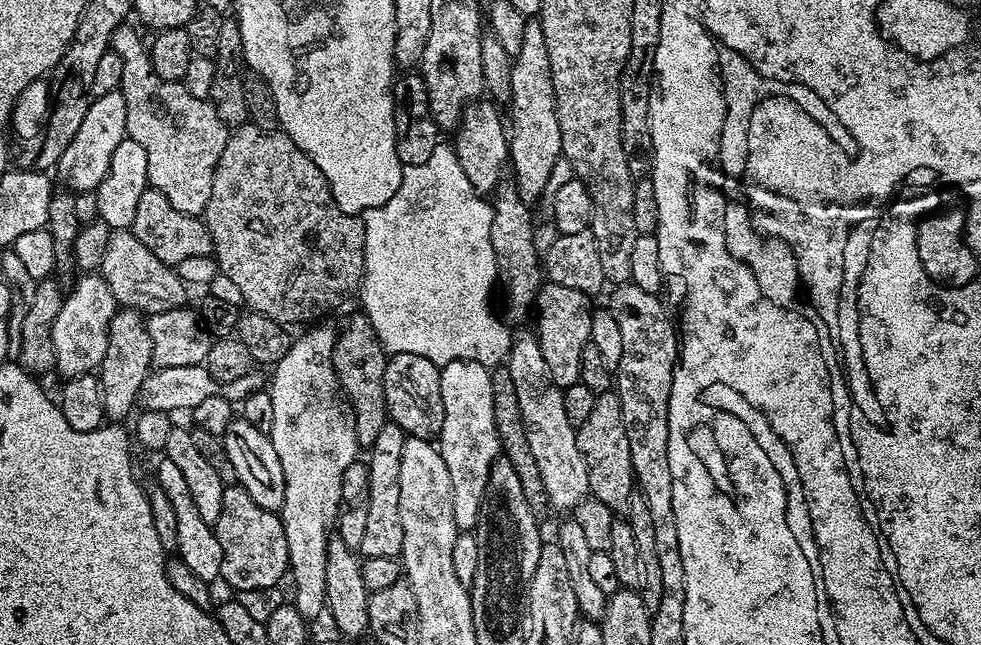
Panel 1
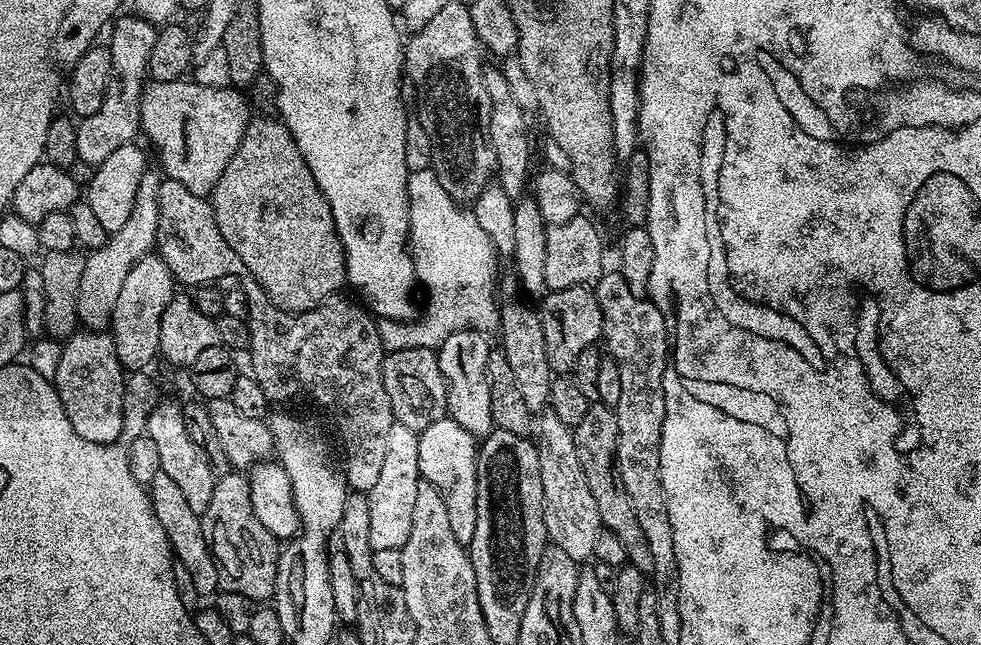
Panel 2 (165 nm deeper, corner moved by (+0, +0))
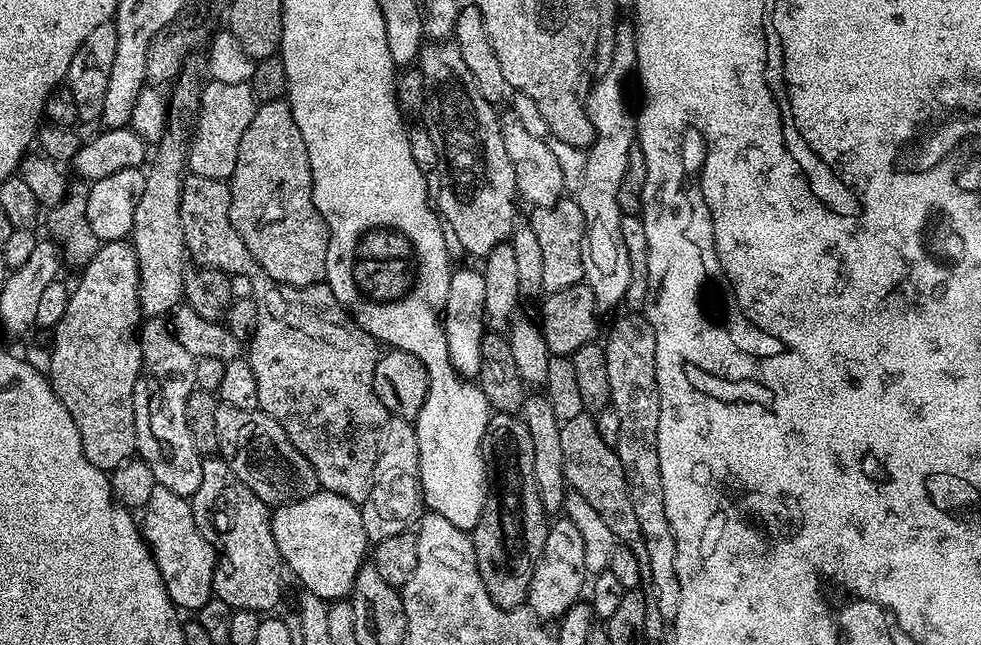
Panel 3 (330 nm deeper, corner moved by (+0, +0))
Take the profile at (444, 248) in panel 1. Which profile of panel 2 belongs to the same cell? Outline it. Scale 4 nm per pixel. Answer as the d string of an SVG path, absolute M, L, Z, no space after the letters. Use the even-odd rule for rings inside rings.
M432 168L409 175L408 209L408 243L416 267L416 279L428 291L428 305L424 308L421 320L379 321L380 340L385 349L388 352L407 348L436 350L455 332L471 330L485 334L495 333L500 324L496 277L494 278L498 254L486 235L486 230L482 230L482 226L478 224L476 215L467 207L456 203Z

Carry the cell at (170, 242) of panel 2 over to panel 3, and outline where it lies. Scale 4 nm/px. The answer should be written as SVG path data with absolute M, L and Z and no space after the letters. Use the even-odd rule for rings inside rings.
M185 175L184 185L182 186L182 202L180 203L180 213L182 214L182 234L184 235L184 247L187 255L197 260L196 264L201 268L213 268L214 270L222 270L229 276L246 275L250 278L253 286L253 294L251 299L255 300L258 306L258 322L256 323L256 333L252 335L252 339L246 344L246 359L250 362L250 366L254 370L254 378L258 378L258 402L260 403L259 411L264 412L270 418L274 418L274 422L278 422L278 426L282 426L282 430L286 430L286 438L290 438L290 442L294 442L294 446L304 457L310 462L310 466L314 466L314 474L318 478L320 488L325 492L333 492L342 498L346 498L350 502L361 505L366 497L368 497L368 488L372 484L372 475L374 474L374 466L378 462L378 454L380 453L380 431L382 426L387 422L390 413L384 409L382 402L378 402L376 391L374 390L374 370L378 359L378 341L373 338L366 330L362 330L362 326L358 326L353 320L351 314L344 310L344 307L338 302L338 298L334 298L334 290L330 290L330 286L326 282L311 284L305 288L295 288L289 284L280 284L274 278L270 278L270 274L266 274L266 270L262 270L262 266L258 266L258 262L250 254L250 250L246 250L246 242L242 242L242 238L238 234L238 230L234 230L234 226L230 222L230 198L232 197L232 189L223 180L215 180L214 178L202 178L201 176Z

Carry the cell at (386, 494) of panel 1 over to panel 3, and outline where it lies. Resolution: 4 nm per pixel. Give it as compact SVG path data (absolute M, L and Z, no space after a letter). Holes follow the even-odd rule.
M389 415L380 431L380 453L368 497L360 505L362 526L369 541L375 545L382 542L382 538L409 531L419 521L425 500L424 493L420 491L420 451L415 423L403 420L401 416Z

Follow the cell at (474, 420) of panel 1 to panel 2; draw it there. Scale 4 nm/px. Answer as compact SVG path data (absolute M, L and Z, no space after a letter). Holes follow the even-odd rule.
M465 330L450 334L438 349L440 369L448 384L447 415L477 438L483 438L492 431L494 425L490 410L490 386L488 385L487 362L490 344L483 332Z

